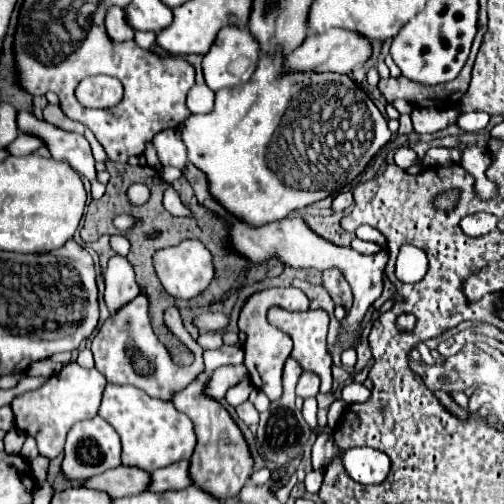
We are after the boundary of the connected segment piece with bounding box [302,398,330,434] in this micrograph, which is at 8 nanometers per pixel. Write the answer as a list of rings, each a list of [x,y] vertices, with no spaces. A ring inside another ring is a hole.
[[[306,398],[306,400],[304,400],[302,414],[304,414],[304,418],[306,418],[308,426],[310,426],[310,428],[312,428],[316,434],[330,432],[330,428],[328,428],[328,426],[324,426],[324,428],[318,428],[318,424],[316,424],[316,398]]]

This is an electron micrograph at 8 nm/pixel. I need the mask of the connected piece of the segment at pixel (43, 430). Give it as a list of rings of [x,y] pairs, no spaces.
[[[80,349],[73,350],[71,362],[68,362],[58,374],[54,374],[42,388],[24,392],[12,400],[12,410],[16,414],[18,430],[34,436],[38,442],[40,454],[48,458],[54,458],[64,450],[66,432],[76,422],[94,418],[98,414],[106,380],[96,368],[86,370],[76,364],[79,351]]]

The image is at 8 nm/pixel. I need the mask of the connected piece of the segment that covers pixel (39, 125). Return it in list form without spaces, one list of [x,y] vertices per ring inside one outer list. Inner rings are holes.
[[[18,112],[18,128],[22,132],[42,138],[54,160],[66,160],[78,174],[86,176],[92,182],[92,192],[90,192],[92,198],[98,200],[100,196],[104,196],[106,186],[96,182],[94,156],[84,136],[74,132],[64,132],[52,124],[46,124],[30,112]]]

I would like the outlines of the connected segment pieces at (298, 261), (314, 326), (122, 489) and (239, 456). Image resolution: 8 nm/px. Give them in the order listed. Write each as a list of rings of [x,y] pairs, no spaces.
[[[288,216],[284,220],[252,228],[244,222],[232,222],[232,228],[228,232],[228,248],[236,252],[238,256],[244,256],[246,260],[254,264],[264,264],[272,258],[278,258],[284,266],[290,266],[294,270],[304,270],[304,268],[316,268],[316,270],[328,270],[336,268],[344,274],[348,284],[352,286],[354,301],[350,312],[342,320],[342,344],[344,346],[356,346],[354,340],[358,340],[358,322],[364,318],[366,310],[370,304],[382,294],[382,276],[384,276],[384,266],[386,266],[386,254],[372,254],[364,256],[358,254],[352,248],[336,246],[328,242],[326,238],[318,236],[300,216]]]
[[[272,306],[268,310],[268,320],[272,326],[286,332],[292,342],[292,358],[298,360],[302,370],[312,370],[320,376],[320,392],[328,394],[332,388],[332,356],[326,348],[326,334],[328,334],[328,314],[324,310],[306,310],[306,312],[288,312],[280,306]]]
[[[120,464],[120,468],[112,468],[108,472],[102,472],[100,476],[90,478],[86,486],[104,490],[112,496],[112,500],[116,500],[116,498],[124,498],[148,490],[148,476],[150,474],[144,472],[142,468],[128,468]]]
[[[202,374],[200,382],[192,382],[182,392],[176,392],[176,396],[172,396],[172,402],[176,408],[180,408],[180,412],[190,416],[190,420],[194,422],[194,430],[198,434],[198,444],[190,458],[190,476],[194,484],[224,500],[228,496],[236,496],[242,490],[242,486],[248,482],[252,474],[254,462],[248,444],[244,442],[242,432],[230,418],[230,414],[220,406],[220,402],[210,400],[202,394],[206,378],[208,374]]]

